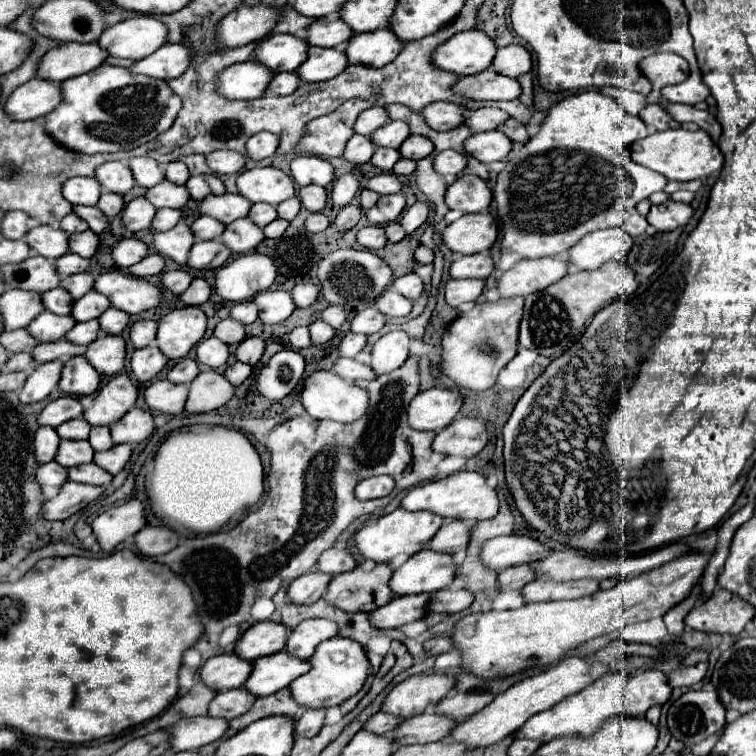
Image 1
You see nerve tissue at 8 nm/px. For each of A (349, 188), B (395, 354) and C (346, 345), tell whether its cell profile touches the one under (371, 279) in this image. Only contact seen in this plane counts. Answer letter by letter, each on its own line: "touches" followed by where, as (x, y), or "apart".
A: apart
B: apart
C: apart

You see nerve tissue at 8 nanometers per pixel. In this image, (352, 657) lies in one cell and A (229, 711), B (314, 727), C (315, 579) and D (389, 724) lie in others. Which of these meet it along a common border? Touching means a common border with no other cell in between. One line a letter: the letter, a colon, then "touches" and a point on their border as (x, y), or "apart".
A: apart
B: touches (316, 708)
C: apart
D: apart

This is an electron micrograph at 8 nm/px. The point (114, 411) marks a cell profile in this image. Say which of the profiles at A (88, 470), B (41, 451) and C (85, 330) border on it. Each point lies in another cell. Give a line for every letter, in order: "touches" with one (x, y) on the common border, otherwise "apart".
A: apart
B: apart
C: apart

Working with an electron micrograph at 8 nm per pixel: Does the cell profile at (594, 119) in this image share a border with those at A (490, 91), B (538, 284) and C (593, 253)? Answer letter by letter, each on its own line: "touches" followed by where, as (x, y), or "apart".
A: apart
B: touches (545, 256)
C: touches (603, 228)

